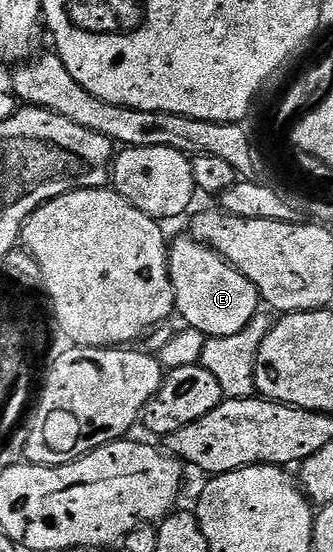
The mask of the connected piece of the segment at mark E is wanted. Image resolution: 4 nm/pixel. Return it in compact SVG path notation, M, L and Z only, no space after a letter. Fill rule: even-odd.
M190 238L179 240L176 244L174 241L169 248L167 268L171 271L171 285L175 291L175 310L178 319L183 319L184 321L182 321L182 323L186 325L186 327L192 328L193 330L199 330L206 338L240 334L241 330L243 330L245 326L249 325L250 320L261 312L261 297L257 290L257 286L253 286L253 282L249 282L249 278L245 278L245 274L238 272L236 268L228 262L228 260L223 259L222 256L218 256L212 248L207 248L203 244L196 244L195 241Z

